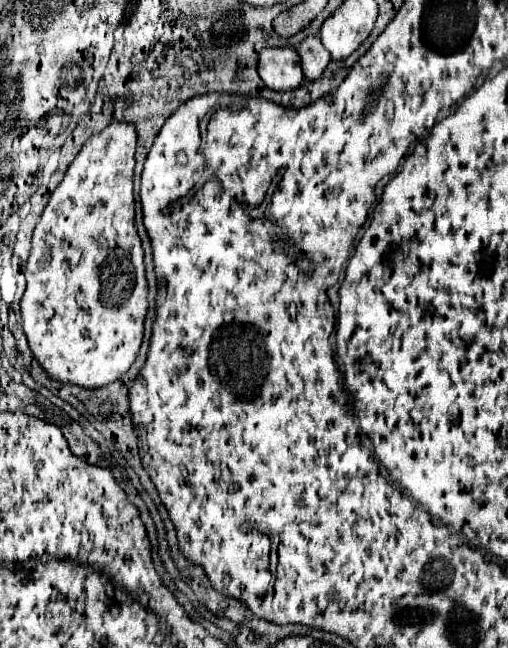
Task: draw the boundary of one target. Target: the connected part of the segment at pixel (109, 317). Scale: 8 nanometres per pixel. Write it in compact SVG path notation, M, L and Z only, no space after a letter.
M111 123L105 131L101 131L99 135L93 135L85 147L81 149L81 153L75 157L75 161L69 165L63 181L59 183L59 187L55 189L55 193L51 195L39 223L35 225L33 231L33 245L31 245L31 253L25 265L25 277L27 277L27 289L25 295L20 301L20 312L23 317L23 329L29 341L29 347L33 351L33 355L37 357L37 361L47 369L47 373L63 383L77 383L81 387L103 387L113 383L115 379L119 379L135 361L135 355L139 351L141 339L143 339L143 319L145 319L145 311L147 311L147 281L145 281L145 267L143 267L143 249L141 249L141 239L137 235L135 229L135 203L133 203L133 167L135 167L135 145L137 145L137 133L133 125L127 123Z

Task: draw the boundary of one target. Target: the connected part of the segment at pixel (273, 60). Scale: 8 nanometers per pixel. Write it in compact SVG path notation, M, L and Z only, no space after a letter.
M265 49L259 57L259 77L277 93L289 93L303 85L299 55L295 49Z

